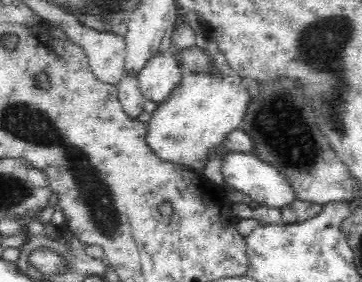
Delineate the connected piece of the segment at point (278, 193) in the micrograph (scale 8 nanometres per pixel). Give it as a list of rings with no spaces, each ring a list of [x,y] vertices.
[[[229,152],[224,157],[221,168],[224,181],[233,190],[238,190],[251,197],[261,206],[282,208],[291,205],[295,200],[299,200],[295,186],[283,175],[274,165],[261,160],[259,157],[249,153]]]

